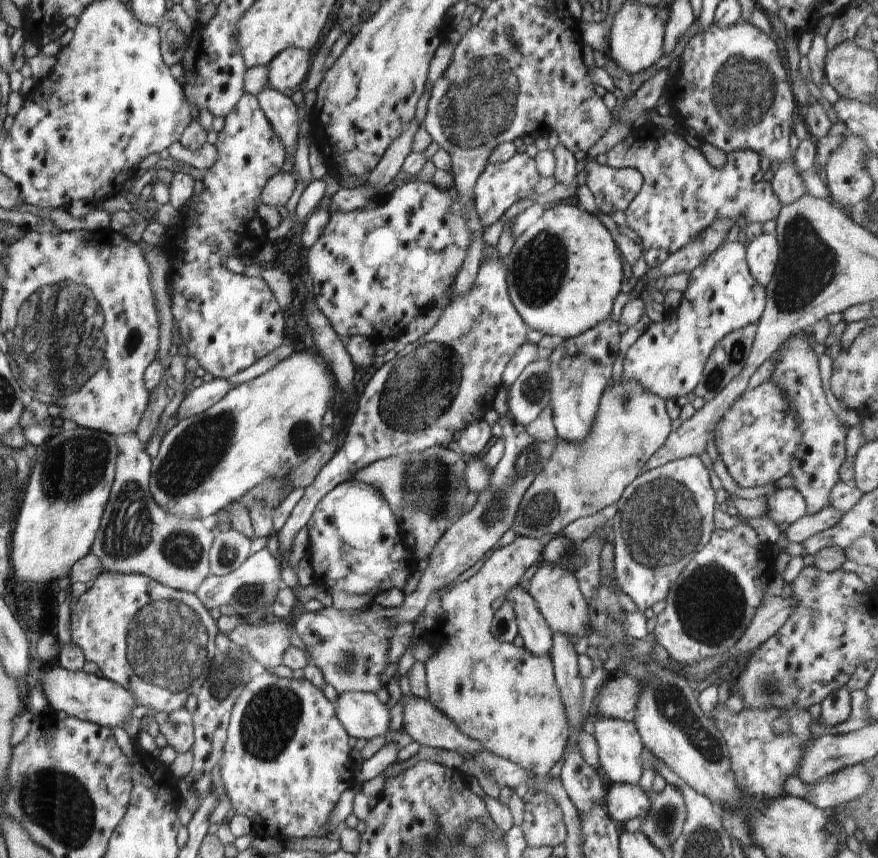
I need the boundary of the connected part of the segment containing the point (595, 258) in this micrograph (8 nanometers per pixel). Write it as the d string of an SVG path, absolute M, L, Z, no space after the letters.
M568 204L547 208L540 220L516 238L503 262L510 300L528 328L564 339L580 336L610 318L624 276L620 252L606 226L595 214L588 213L581 206Z

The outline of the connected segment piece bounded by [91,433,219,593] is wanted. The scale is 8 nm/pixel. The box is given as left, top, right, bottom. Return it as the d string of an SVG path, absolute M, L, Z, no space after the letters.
M135 433L113 435L113 438L119 450L118 460L115 462L115 480L111 484L110 500L104 509L91 552L100 559L104 570L108 572L148 575L160 584L193 593L204 578L211 574L209 550L219 532L206 528L201 519L189 521L176 518L168 514L168 511L162 510L151 495L152 458L147 453L144 442Z

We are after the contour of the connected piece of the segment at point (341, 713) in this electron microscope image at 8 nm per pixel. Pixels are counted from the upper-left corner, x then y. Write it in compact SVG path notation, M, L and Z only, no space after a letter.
M350 691L338 694L335 711L348 736L370 740L389 730L390 709L385 705L385 696Z

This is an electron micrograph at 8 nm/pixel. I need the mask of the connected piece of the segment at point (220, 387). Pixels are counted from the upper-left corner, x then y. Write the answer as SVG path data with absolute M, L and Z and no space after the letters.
M214 377L198 388L187 389L187 394L177 409L179 420L208 410L234 387L228 379Z

